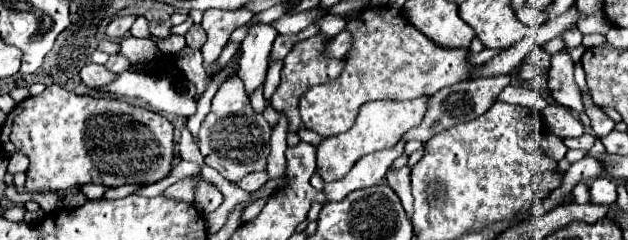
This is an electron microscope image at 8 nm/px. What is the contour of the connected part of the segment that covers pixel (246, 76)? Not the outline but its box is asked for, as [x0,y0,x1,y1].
[239,23,279,97]

